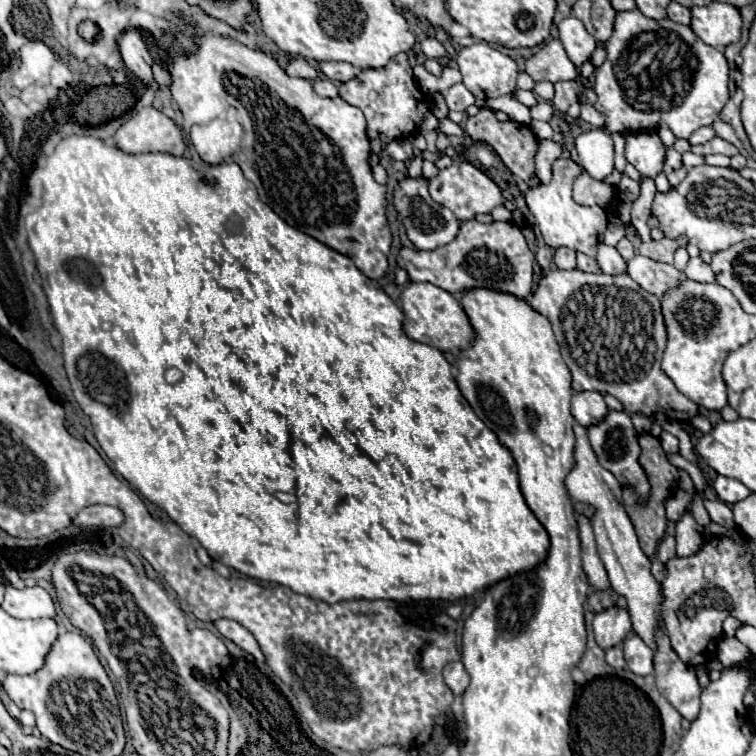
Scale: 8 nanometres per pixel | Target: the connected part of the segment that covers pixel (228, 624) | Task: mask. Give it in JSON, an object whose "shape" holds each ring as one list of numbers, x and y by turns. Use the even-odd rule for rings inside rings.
{"shape":[[228,618,214,620,214,626,218,628,218,632,220,632,224,638,232,640,232,642,234,642,236,646,240,646,244,652,252,654,252,656,256,658,256,662,264,662,264,654,260,652,260,646,258,646,256,638,254,638,244,626,240,626,238,622,228,620]]}

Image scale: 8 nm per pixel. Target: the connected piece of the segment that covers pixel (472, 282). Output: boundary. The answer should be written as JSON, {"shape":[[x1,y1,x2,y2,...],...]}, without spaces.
{"shape":[[462,222,458,236,450,244,428,252,402,247,396,264,408,272,412,282,430,282,450,294,460,294,472,286,510,292,518,298,528,298,532,294,534,254,530,252,520,228,512,222]]}

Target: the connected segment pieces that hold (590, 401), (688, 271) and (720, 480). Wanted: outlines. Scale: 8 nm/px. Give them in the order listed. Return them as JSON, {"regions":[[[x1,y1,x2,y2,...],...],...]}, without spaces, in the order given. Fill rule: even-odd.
{"regions":[[[574,392,572,396,572,416,582,424,590,426,606,416,608,408,600,392]],[[690,258,684,268,684,274,686,278,696,282,714,282,714,272,710,264,706,264,702,258]],[[718,476,712,486,714,486,718,498,722,502,726,502,726,504,734,504,738,500,744,500,750,494,750,490,742,482,732,480,732,478,726,478,726,476]]]}

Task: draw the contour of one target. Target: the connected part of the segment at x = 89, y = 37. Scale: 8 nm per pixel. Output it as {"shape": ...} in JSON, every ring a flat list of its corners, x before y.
{"shape":[[83,21,78,27,78,32,86,41,92,41,98,34,99,29,94,23]]}

